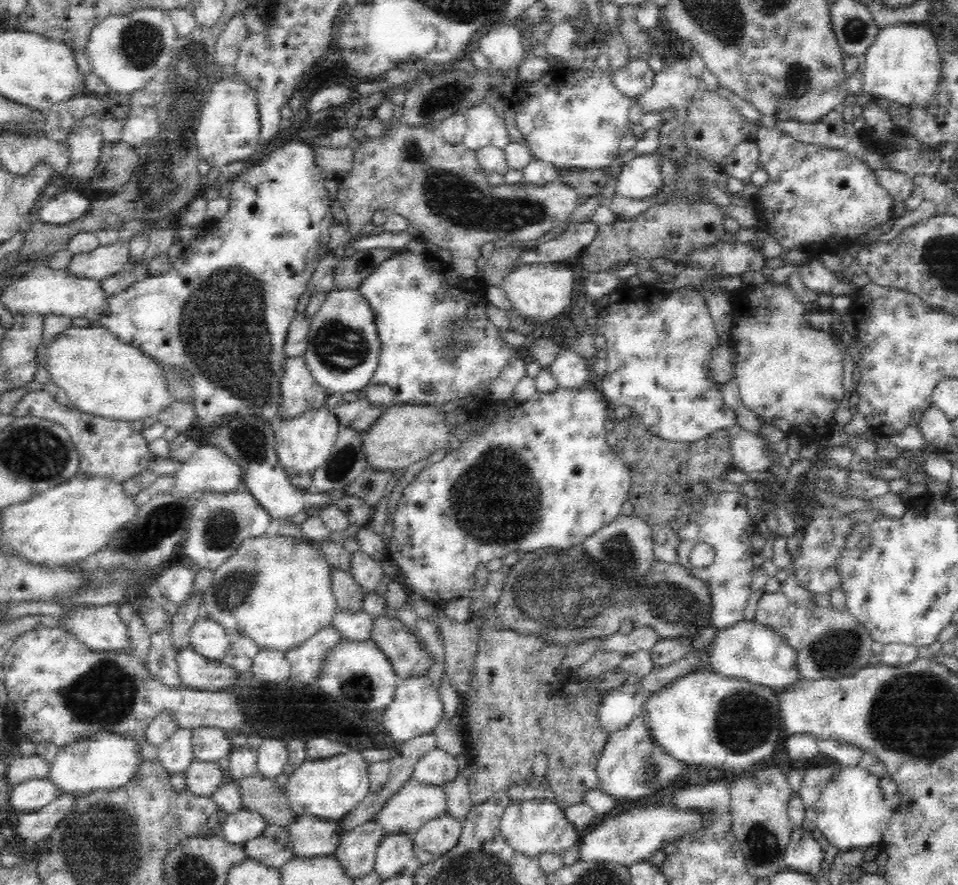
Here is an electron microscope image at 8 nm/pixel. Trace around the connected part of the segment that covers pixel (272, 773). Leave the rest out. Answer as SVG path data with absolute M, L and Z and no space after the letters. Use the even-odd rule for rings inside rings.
M263 739L256 750L254 772L263 777L281 780L282 766L286 762L286 745L280 739Z

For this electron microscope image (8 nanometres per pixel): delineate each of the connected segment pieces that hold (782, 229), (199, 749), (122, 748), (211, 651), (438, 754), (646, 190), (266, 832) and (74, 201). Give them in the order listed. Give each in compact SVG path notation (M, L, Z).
M770 126L756 128L759 168L766 170L768 179L760 184L757 192L755 214L762 221L762 229L779 240L785 250L803 245L807 253L833 253L847 251L851 237L864 236L870 228L892 217L894 198L877 180L868 165L842 149L817 144L796 142L790 137L778 135Z
M198 727L190 729L188 750L192 760L201 763L216 763L228 754L231 741L220 727Z
M98 734L90 740L72 743L59 749L49 764L45 778L48 783L52 783L56 796L76 795L98 788L116 788L135 776L134 772L139 765L136 749L132 749L132 741L120 739L118 735Z
M199 620L191 626L189 644L205 659L220 662L228 652L230 641L226 631L214 620Z
M437 746L413 760L409 776L428 785L440 785L454 780L457 771L455 754Z
M638 155L620 166L614 178L614 192L640 199L652 195L662 182L655 155Z
M266 823L258 836L240 844L246 856L278 867L292 857L283 826Z
M78 191L58 192L50 198L38 202L36 218L48 224L64 224L80 217L90 201Z

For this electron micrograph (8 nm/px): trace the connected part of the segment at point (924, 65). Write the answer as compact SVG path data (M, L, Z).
M890 22L878 28L862 58L865 83L862 92L881 94L906 104L922 104L936 88L939 52L934 36L921 22Z

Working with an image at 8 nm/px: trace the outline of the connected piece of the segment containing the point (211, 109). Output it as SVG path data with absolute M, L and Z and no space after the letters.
M233 77L228 83L218 82L204 100L198 126L194 130L199 156L211 166L249 158L259 144L259 124L252 91L244 90Z

